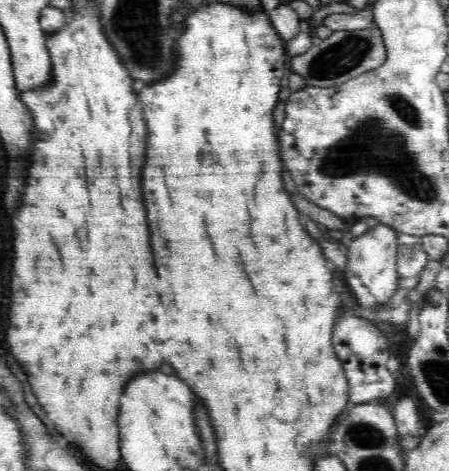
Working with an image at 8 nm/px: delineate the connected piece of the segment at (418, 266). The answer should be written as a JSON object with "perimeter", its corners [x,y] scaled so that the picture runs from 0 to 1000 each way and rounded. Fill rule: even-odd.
{"perimeter":[[[893,495],[886,501],[884,518],[886,584],[891,590],[915,590],[915,586],[929,590],[958,552],[938,518],[938,503]]]}

